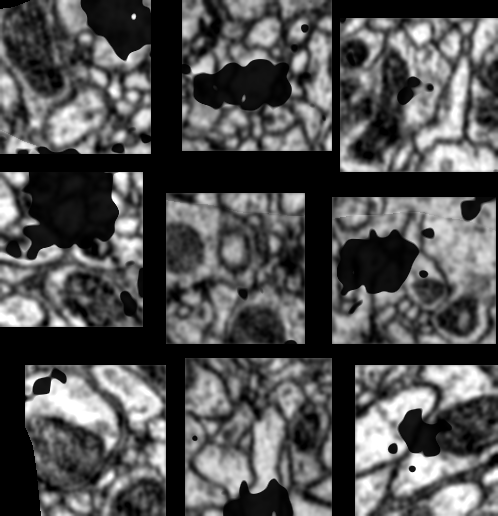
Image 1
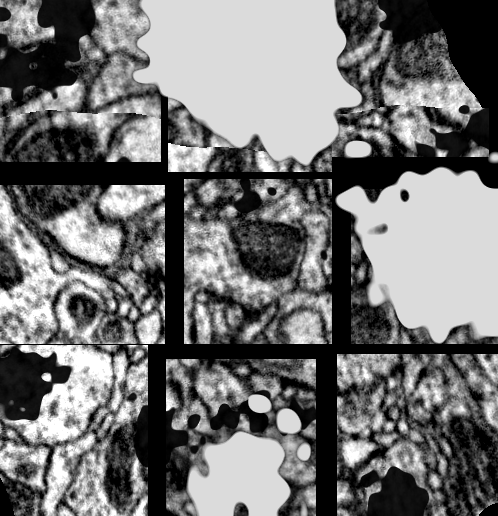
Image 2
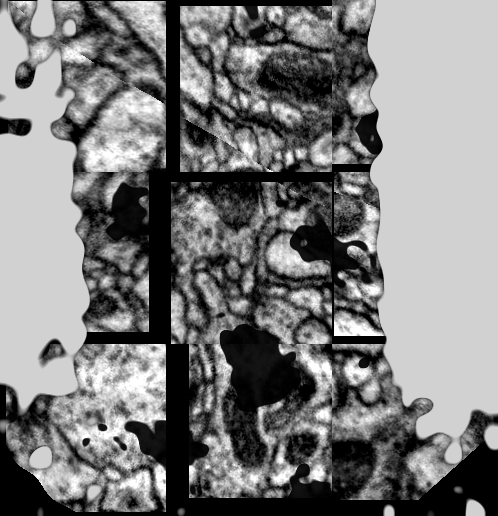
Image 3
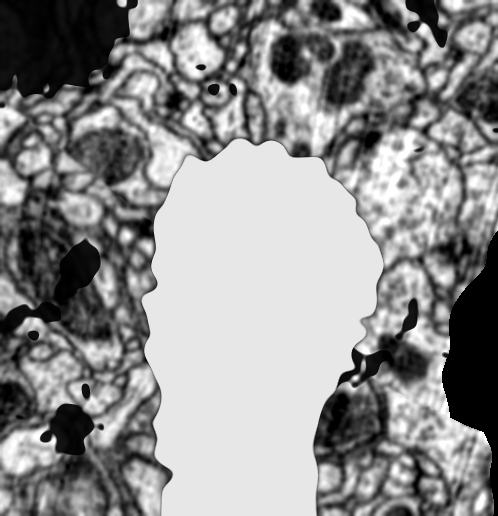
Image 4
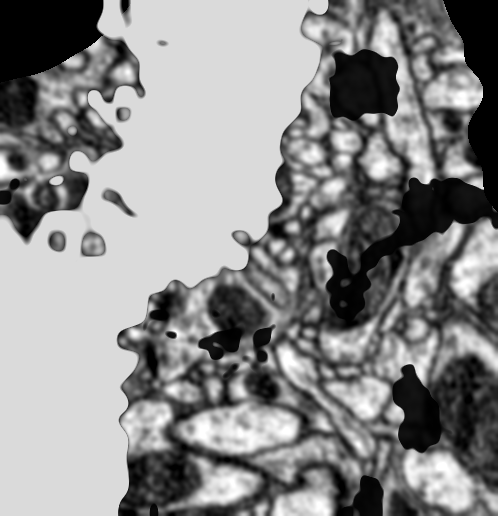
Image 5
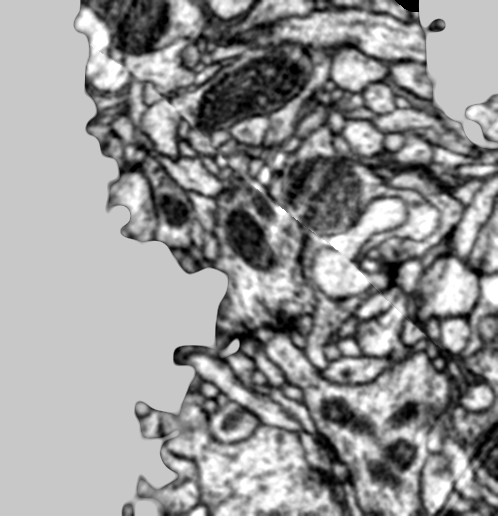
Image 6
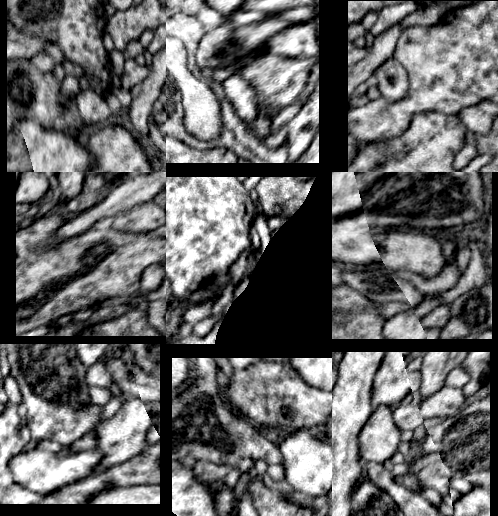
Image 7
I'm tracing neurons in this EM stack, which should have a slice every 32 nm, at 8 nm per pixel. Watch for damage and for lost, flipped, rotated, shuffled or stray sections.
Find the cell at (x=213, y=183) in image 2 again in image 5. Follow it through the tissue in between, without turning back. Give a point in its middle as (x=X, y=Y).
(x=214, y=388)

